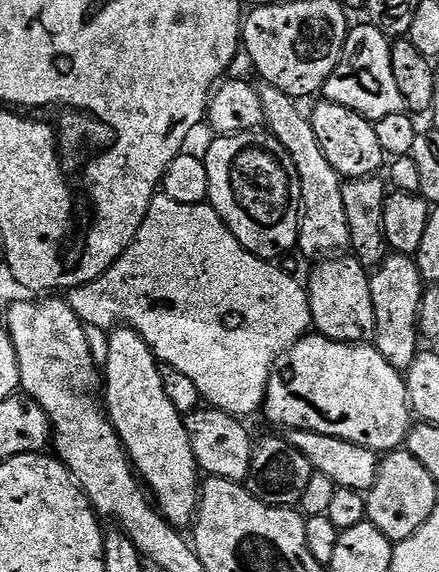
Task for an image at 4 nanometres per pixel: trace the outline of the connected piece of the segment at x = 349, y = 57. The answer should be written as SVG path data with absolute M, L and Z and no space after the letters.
M363 23L349 30L346 35L346 49L342 52L340 63L336 63L336 71L328 75L321 96L332 103L340 103L340 107L348 107L361 117L376 122L384 119L389 113L400 113L406 109L404 95L400 95L400 87L396 87L396 75L392 75L392 55L390 54L391 38L381 33L374 25Z

